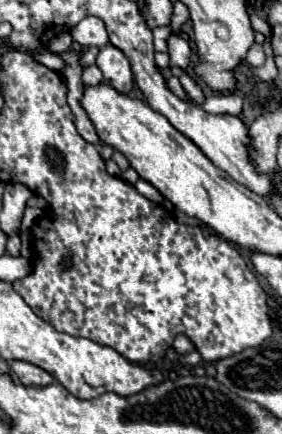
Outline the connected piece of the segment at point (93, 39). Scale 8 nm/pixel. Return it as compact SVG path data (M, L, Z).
M84 17L72 31L70 35L74 37L76 43L82 47L104 47L110 43L108 31L104 27L104 21L98 17Z

